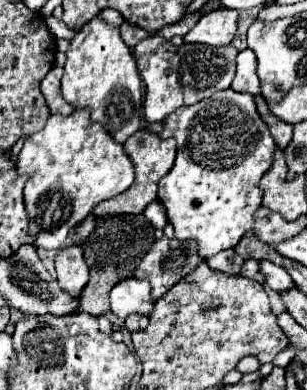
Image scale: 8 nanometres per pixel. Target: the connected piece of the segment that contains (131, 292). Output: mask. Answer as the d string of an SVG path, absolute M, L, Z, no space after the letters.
M135 277L123 279L111 291L111 313L115 317L129 317L131 313L151 315L155 299L151 297L151 287L147 281L139 281Z

